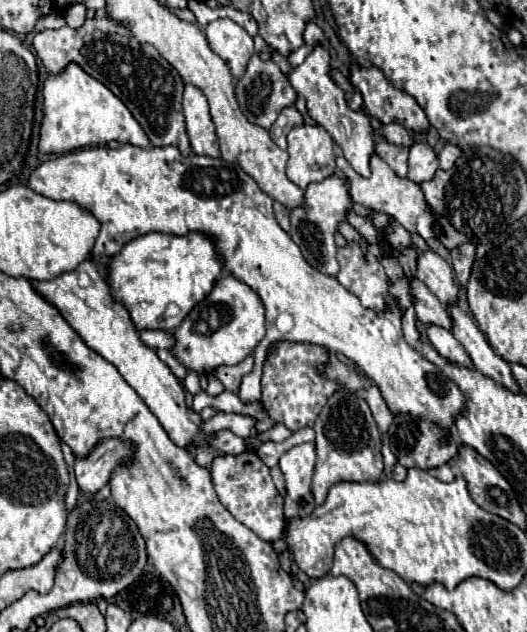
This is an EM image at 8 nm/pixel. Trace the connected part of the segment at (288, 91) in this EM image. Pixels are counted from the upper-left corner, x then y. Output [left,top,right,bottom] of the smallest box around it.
[235,55,297,129]

